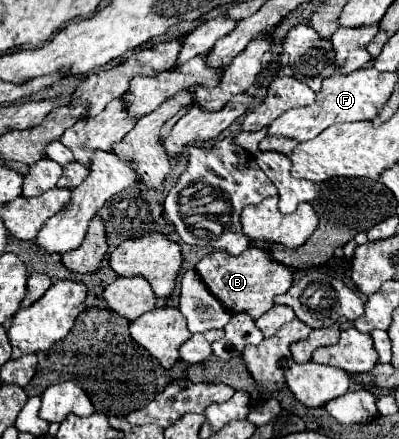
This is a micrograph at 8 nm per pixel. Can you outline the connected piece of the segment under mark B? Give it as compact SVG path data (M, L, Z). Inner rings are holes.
M247 248L239 256L225 254L225 250L217 250L211 256L201 258L197 264L197 274L209 288L209 292L221 300L233 314L249 314L253 320L263 316L267 310L273 308L273 298L285 294L291 288L293 274L287 266L273 262L267 250L261 248Z

